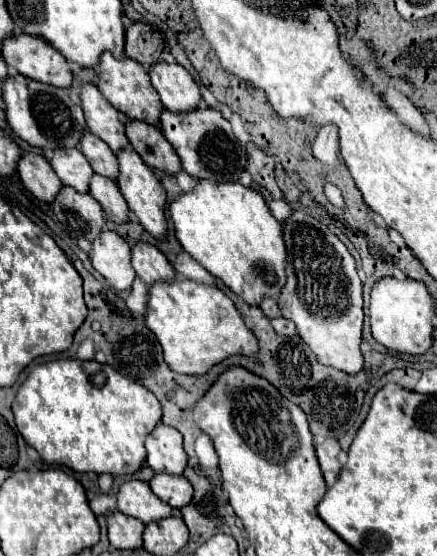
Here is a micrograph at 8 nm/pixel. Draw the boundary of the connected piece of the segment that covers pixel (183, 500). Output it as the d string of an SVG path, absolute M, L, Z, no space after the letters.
M155 473L153 479L149 481L149 487L153 489L153 493L165 501L171 507L181 509L183 505L187 505L193 497L193 487L191 483L181 477L181 475L165 475L165 473Z

